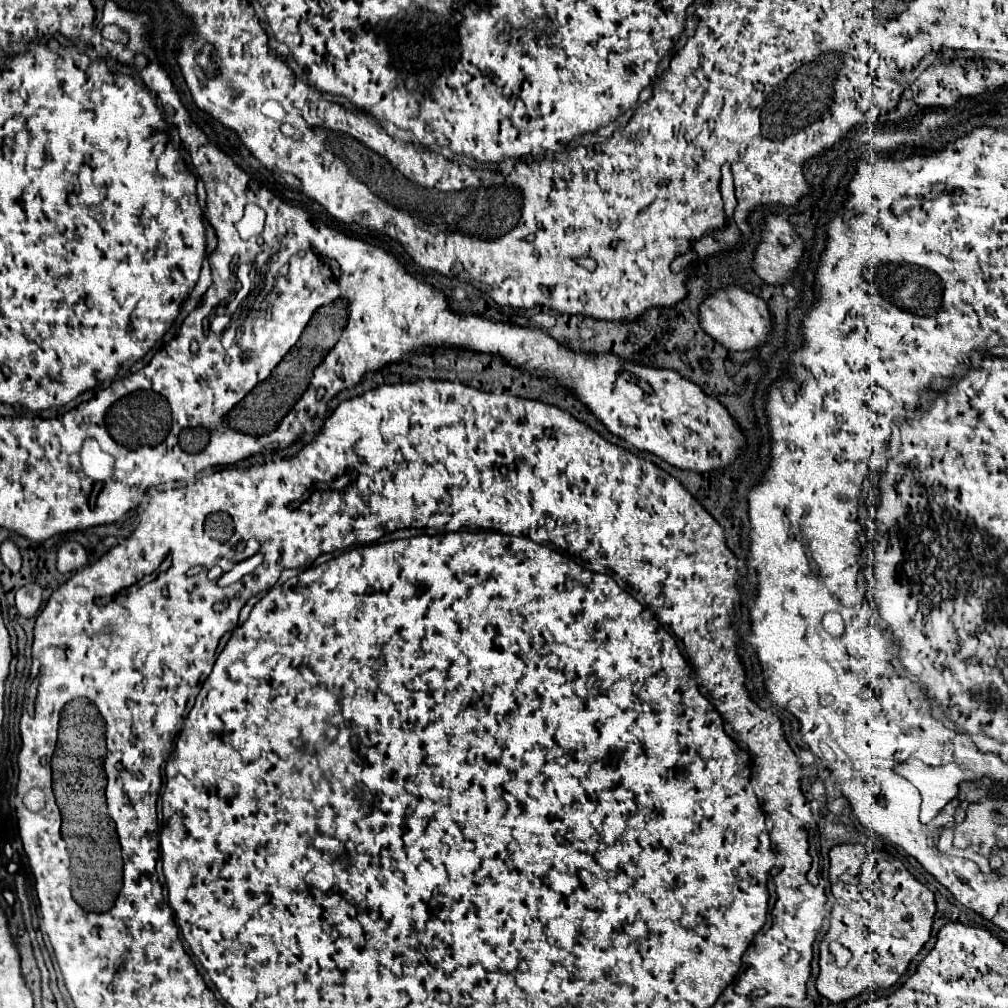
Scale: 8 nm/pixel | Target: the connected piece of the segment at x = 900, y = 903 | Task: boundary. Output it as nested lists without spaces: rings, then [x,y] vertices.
[[[839,844],[831,848],[829,880],[835,904],[829,932],[821,944],[837,940],[843,946],[849,946],[853,956],[845,966],[837,966],[833,954],[831,962],[825,962],[825,958],[819,956],[817,992],[829,1002],[843,1002],[863,990],[891,988],[929,940],[935,914],[933,894],[913,878],[901,860],[861,844]]]

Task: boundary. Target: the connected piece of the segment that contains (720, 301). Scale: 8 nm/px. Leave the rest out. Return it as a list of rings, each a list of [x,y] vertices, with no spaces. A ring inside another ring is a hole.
[[[737,286],[719,288],[707,296],[699,306],[699,324],[703,326],[705,334],[723,344],[727,350],[751,350],[755,346],[761,346],[771,334],[771,314],[767,304],[755,294],[743,292]]]

